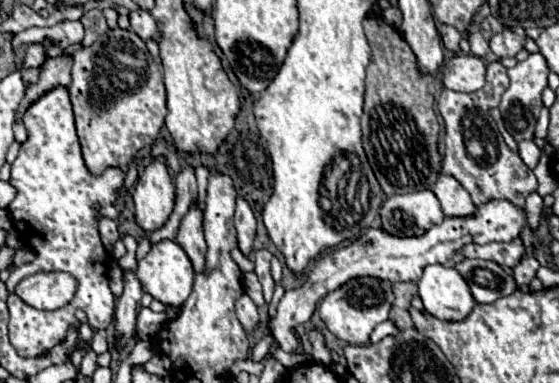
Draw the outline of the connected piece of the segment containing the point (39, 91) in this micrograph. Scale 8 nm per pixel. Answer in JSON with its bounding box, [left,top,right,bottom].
[16,56,72,122]

